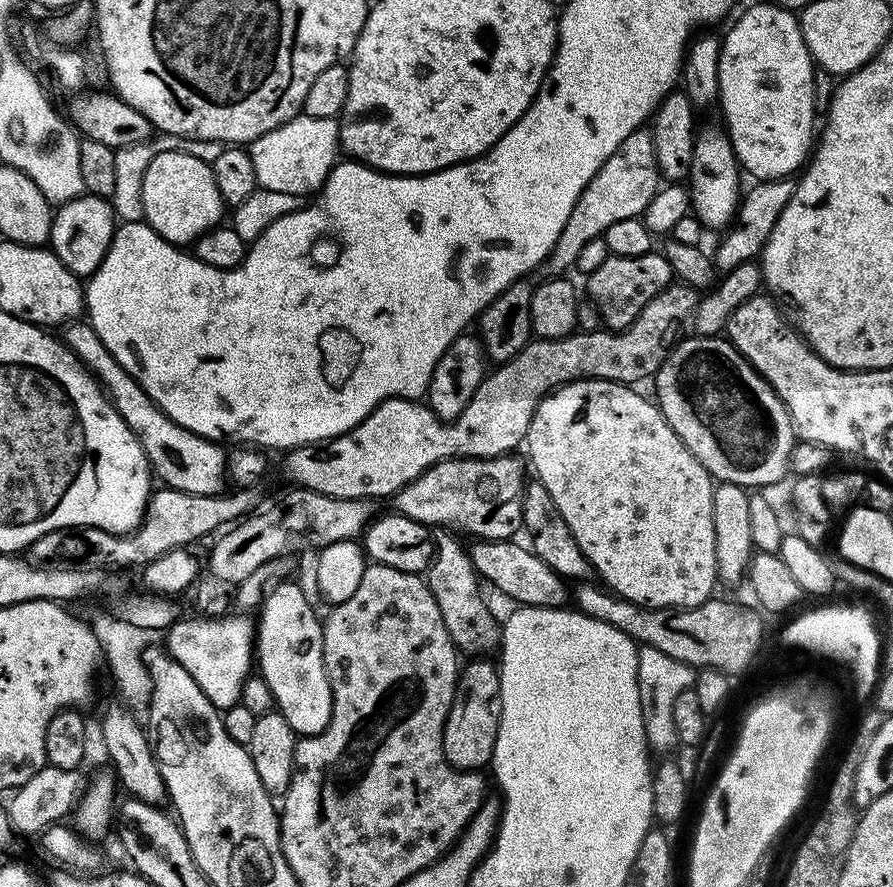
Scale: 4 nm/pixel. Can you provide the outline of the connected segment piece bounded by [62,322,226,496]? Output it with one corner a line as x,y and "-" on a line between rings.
72,322
63,329
63,332
62,339
68,345
68,349
100,381
104,395
111,400
118,414
122,414
122,418
138,438
153,475
165,487
182,490
183,493
219,495
223,491
222,482
224,483
223,476
226,468
225,449
220,449
221,445
217,441
207,440
178,426
178,422
174,422
165,412
160,411
160,407
148,397
146,390
142,390
139,382
112,357
110,350
106,350
102,338
98,338
91,324

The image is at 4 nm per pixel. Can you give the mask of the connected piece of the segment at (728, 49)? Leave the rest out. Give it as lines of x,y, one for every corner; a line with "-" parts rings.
774,2
752,4
722,36
718,108
724,111
724,120
728,123
726,135
736,155
736,163
747,175
749,172
756,176
752,178
757,181
783,180
805,167
814,148
812,123
818,119
813,69
814,61
802,38
797,13
791,8
780,8

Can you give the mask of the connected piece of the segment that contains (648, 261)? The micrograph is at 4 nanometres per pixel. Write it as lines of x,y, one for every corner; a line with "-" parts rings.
651,252
638,258
611,255
598,270
589,273
588,292
594,298
592,300
598,309
601,323
609,331
620,331
628,328
647,302
668,287
673,278
672,267
666,262
663,253

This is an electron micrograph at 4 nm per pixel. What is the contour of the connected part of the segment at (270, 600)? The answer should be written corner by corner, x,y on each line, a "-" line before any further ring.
280,584
263,597
258,608
258,623
255,625
254,660
259,675
270,686
272,699
285,724
291,726
297,737
316,736
332,717
332,684
324,668
324,626
321,617
316,617
308,596
296,584

